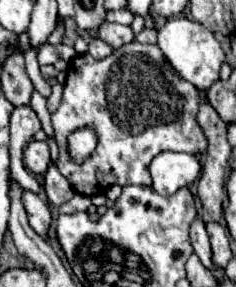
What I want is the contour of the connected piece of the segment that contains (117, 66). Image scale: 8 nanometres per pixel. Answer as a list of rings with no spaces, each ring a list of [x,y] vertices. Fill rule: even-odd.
[[[139,42],[125,44],[103,60],[93,60],[93,56],[89,54],[79,54],[69,62],[63,100],[59,108],[51,114],[51,122],[55,130],[55,140],[59,146],[59,162],[57,162],[59,172],[69,180],[75,192],[93,196],[111,184],[151,186],[149,164],[159,152],[177,150],[177,152],[187,152],[187,154],[201,154],[207,150],[207,138],[201,126],[197,124],[199,90],[187,80],[177,80],[177,74],[173,70],[171,70],[171,82],[169,82],[165,76],[165,66],[167,62],[157,46],[139,44]],[[83,124],[95,126],[99,142],[97,142],[97,150],[91,156],[91,160],[83,164],[75,164],[71,162],[67,154],[67,136],[73,130],[81,128]]]

